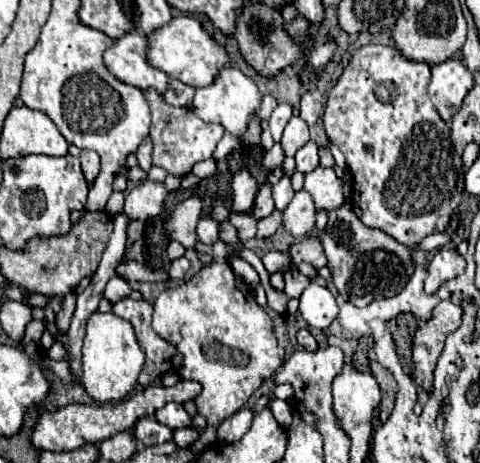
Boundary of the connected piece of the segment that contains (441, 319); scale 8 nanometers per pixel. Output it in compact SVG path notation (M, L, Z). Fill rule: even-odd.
M442 300L432 318L426 320L414 334L412 354L414 354L414 382L420 392L428 392L432 388L432 372L436 360L444 348L444 340L452 328L460 326L462 308L452 304L450 300Z

